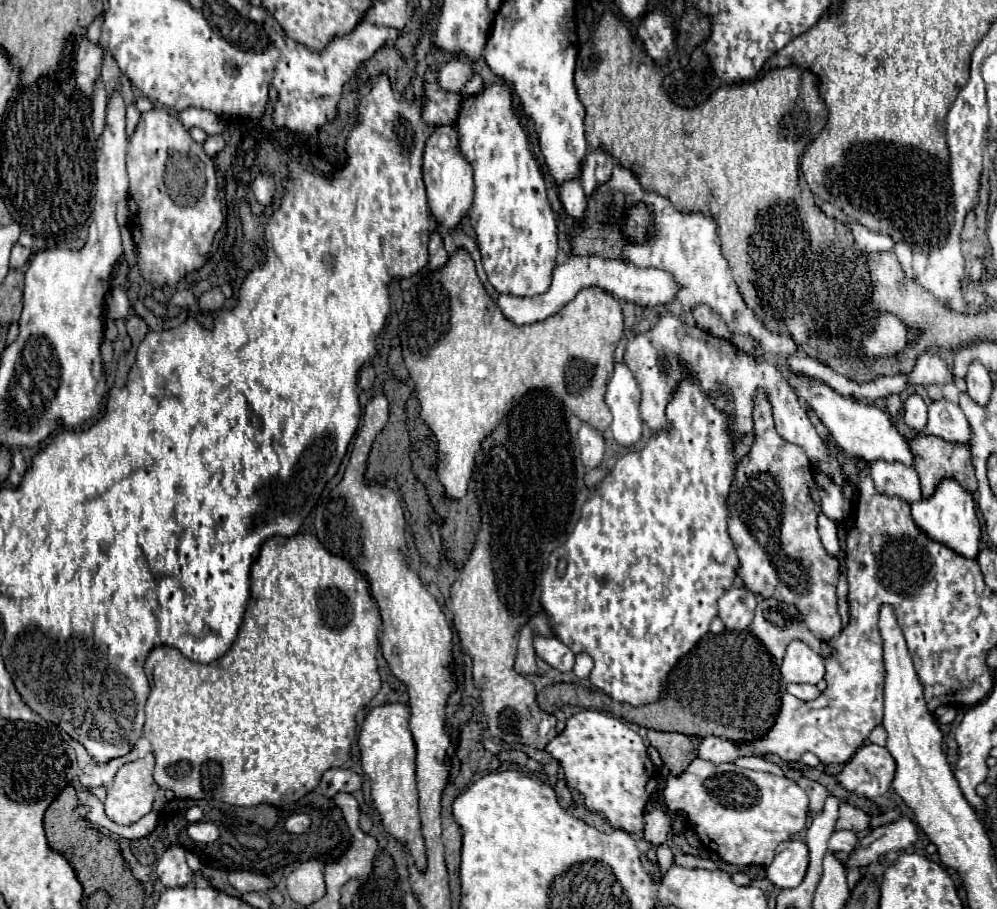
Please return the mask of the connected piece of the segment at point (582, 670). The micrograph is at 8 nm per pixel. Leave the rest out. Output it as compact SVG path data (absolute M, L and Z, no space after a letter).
M578 654L576 656L576 664L574 664L574 674L582 680L588 680L590 678L590 672L592 672L592 658L588 654Z

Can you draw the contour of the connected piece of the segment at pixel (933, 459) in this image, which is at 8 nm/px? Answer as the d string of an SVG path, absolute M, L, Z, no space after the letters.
M916 434L914 438L908 440L910 444L910 450L914 454L914 468L920 476L920 486L922 486L922 496L928 498L932 496L934 488L938 486L938 482L942 478L954 478L958 480L966 490L970 492L976 492L978 484L976 484L976 476L974 476L974 470L972 470L972 458L970 458L970 450L968 446L956 446L956 444L950 444L950 442L944 442L942 438L936 438L936 436L920 436Z

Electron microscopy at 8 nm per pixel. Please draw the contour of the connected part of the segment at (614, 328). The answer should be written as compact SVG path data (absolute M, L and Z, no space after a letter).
M456 250L442 270L428 272L426 276L424 268L412 280L416 282L416 292L400 330L404 366L416 386L422 408L420 416L438 438L438 480L452 500L466 496L474 458L482 440L510 412L512 402L522 398L528 390L550 390L580 422L588 422L594 430L604 432L610 426L612 416L604 404L604 392L614 370L614 348L624 328L622 308L612 294L600 288L584 288L558 314L536 324L514 326L486 294L466 250Z

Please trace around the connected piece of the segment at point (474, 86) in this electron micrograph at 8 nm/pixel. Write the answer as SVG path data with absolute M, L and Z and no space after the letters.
M475 74L464 87L462 95L467 98L468 96L474 96L474 94L479 94L484 90L484 83L479 74Z

